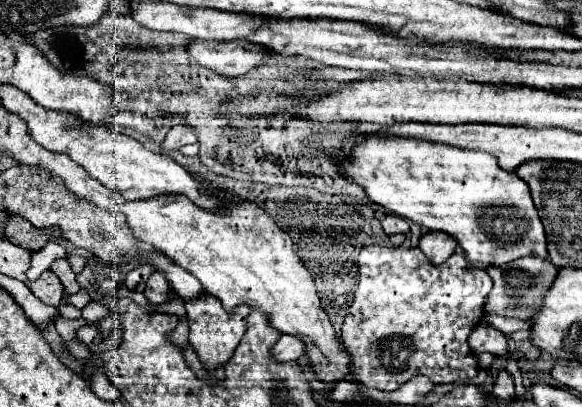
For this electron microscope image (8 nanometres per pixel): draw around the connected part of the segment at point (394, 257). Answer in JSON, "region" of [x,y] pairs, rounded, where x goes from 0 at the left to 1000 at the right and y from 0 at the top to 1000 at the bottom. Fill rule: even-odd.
{"region":[[[625,607],[615,631],[615,705],[608,720],[608,740],[584,813],[584,838],[605,882],[605,926],[629,951],[660,961],[680,961],[715,921],[729,921],[742,941],[790,941],[811,931],[825,912],[825,897],[801,833],[832,779],[832,744],[842,710],[845,686],[838,681],[838,671],[825,656],[808,651],[790,622],[780,622],[759,651],[742,651],[715,607]]]}

